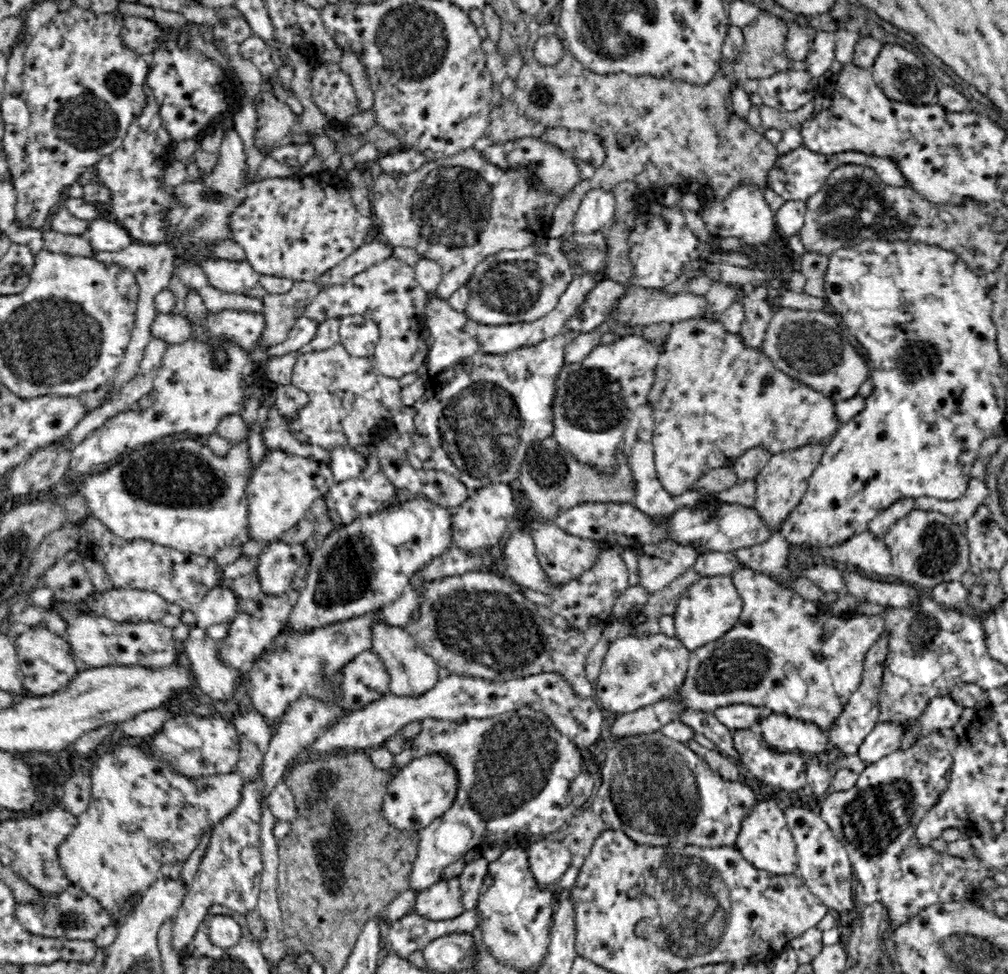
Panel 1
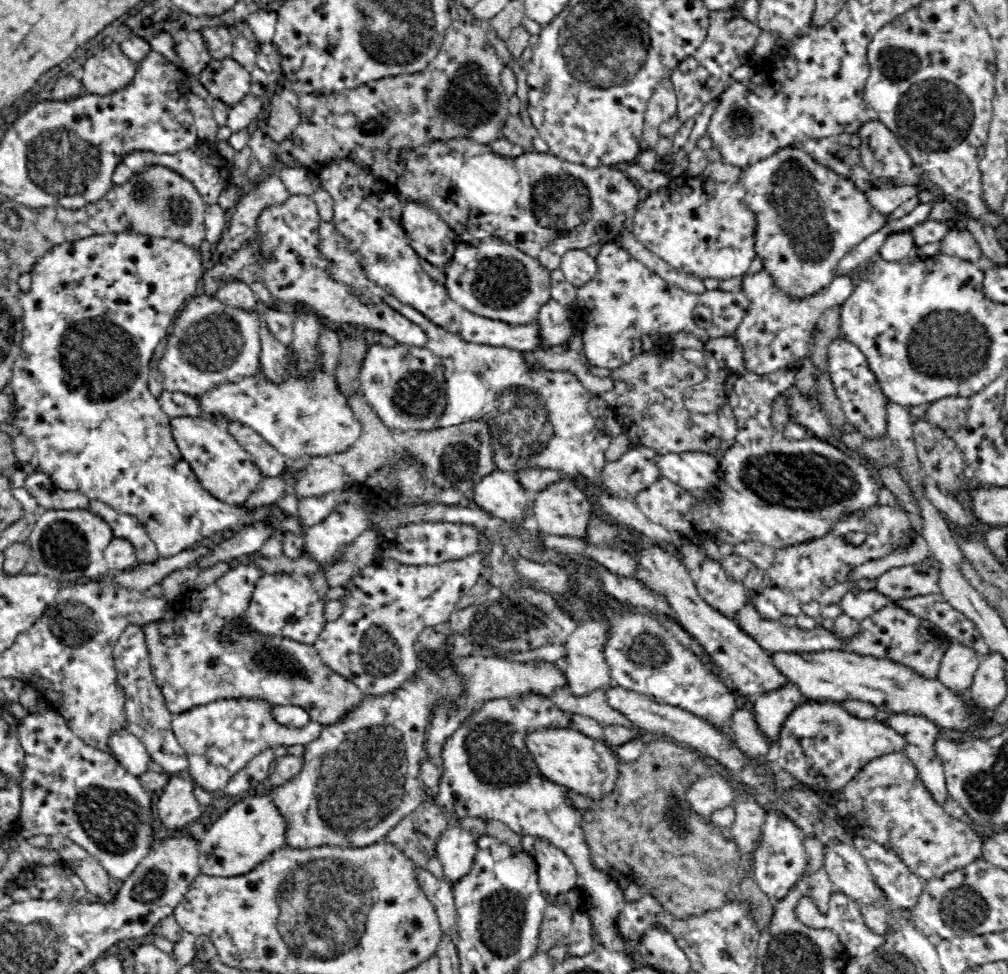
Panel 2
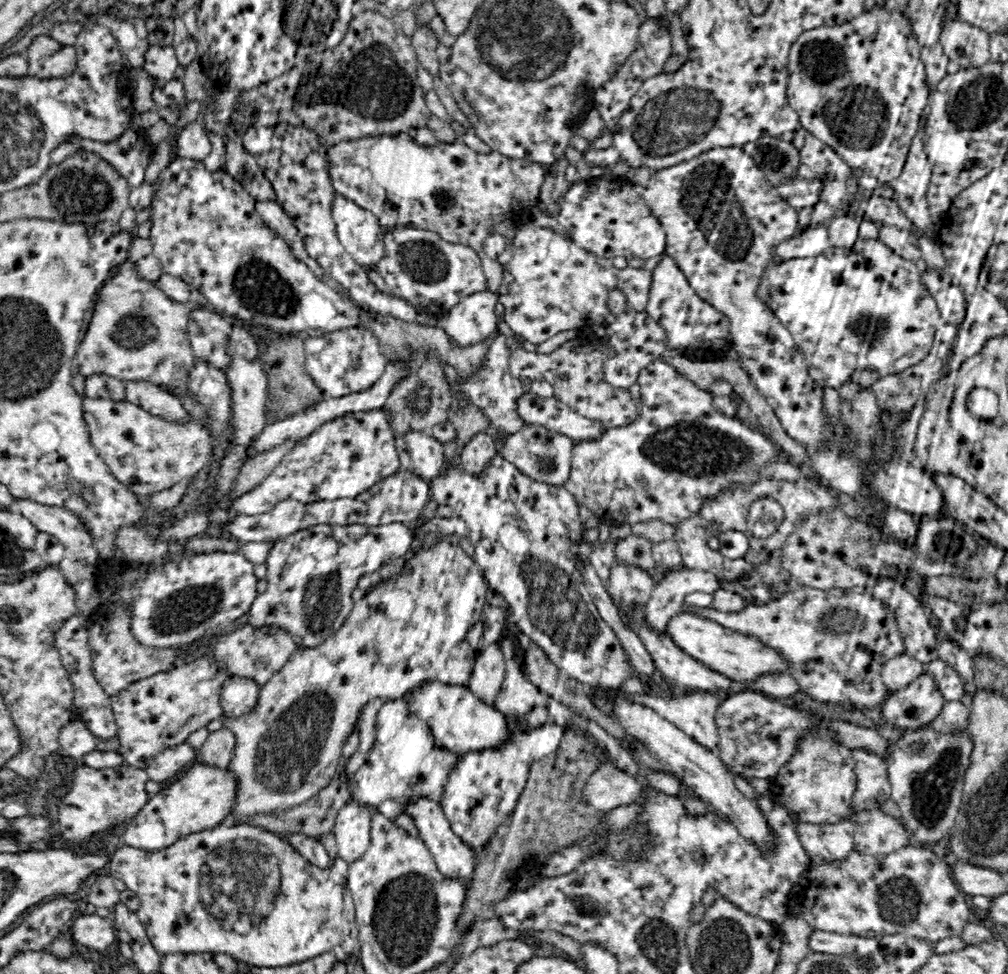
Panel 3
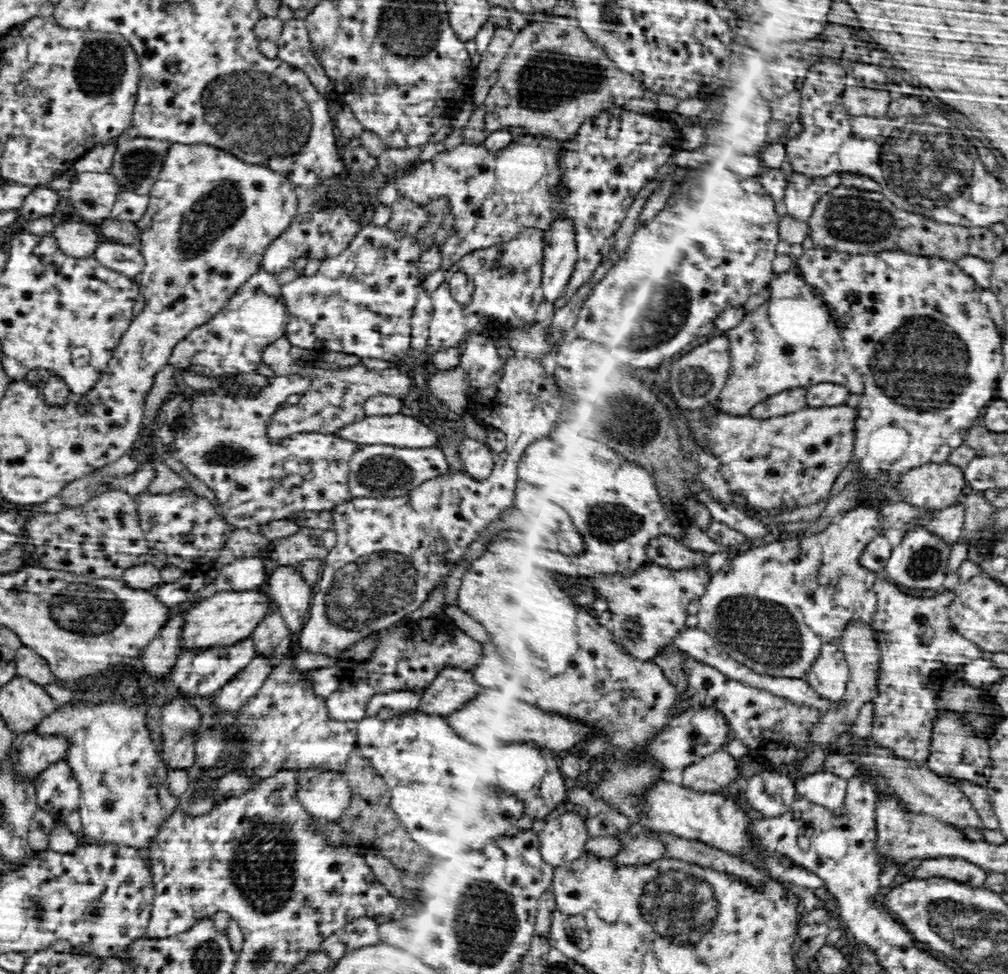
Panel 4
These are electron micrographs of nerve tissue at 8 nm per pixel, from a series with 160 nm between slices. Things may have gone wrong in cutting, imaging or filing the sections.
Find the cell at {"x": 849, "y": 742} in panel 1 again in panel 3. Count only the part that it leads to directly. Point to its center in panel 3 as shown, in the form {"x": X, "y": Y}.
{"x": 91, "y": 706}

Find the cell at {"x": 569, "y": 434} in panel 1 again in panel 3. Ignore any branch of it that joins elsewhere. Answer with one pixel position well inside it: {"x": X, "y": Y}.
{"x": 345, "y": 363}

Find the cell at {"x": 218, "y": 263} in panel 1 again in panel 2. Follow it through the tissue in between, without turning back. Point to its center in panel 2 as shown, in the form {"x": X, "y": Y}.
{"x": 777, "y": 334}

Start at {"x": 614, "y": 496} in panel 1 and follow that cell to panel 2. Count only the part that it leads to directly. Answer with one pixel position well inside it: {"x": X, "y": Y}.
{"x": 454, "y": 458}

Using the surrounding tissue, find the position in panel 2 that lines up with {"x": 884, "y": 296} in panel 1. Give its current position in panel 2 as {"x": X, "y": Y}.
{"x": 129, "y": 295}

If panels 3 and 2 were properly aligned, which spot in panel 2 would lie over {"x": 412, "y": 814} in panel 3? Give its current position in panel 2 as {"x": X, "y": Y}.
{"x": 506, "y": 824}

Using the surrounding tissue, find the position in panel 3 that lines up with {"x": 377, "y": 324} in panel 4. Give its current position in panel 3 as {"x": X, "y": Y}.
{"x": 550, "y": 307}

